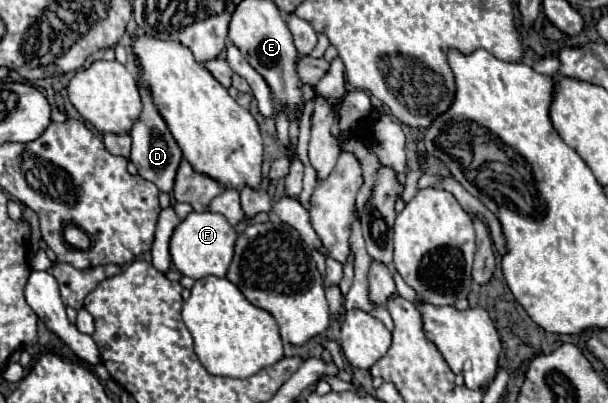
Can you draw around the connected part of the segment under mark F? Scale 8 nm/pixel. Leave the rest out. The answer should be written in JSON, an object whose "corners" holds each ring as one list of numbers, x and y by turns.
{"corners":[[192,211,176,229,170,241,170,255,172,255,172,263,174,267,192,279,202,279,208,275,214,277,224,277,232,255,234,255,234,243,236,243,236,229,226,221,224,215,212,213,212,211,204,211,204,213,196,213]]}

